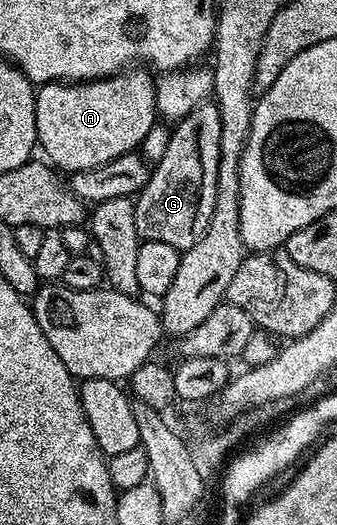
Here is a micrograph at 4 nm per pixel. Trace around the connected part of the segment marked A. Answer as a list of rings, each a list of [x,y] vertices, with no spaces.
[[[130,68],[111,78],[93,82],[48,82],[37,87],[34,95],[36,104],[36,132],[38,146],[47,154],[45,157],[59,171],[91,170],[108,164],[125,154],[133,154],[139,149],[156,124],[156,100],[154,99],[155,79],[142,68]]]

